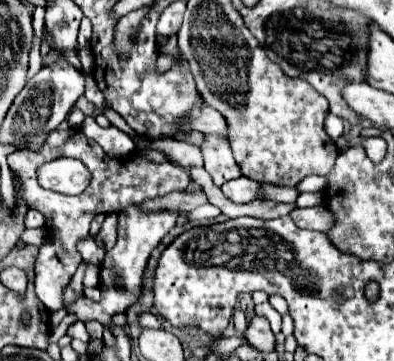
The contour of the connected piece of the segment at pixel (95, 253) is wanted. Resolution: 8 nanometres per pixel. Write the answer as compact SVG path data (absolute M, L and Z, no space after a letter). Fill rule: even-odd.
M87 238L85 242L81 242L79 244L79 252L81 252L81 256L83 256L83 260L87 260L87 262L91 262L91 264L101 264L103 262L103 258L105 258L105 250L103 248L97 248L95 246L95 242L93 242L93 238Z

